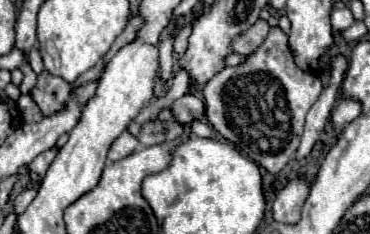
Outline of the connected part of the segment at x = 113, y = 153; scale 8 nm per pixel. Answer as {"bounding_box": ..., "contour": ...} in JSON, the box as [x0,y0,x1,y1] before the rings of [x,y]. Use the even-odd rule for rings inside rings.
{"bounding_box":[108,132,140,162],"contour":[[[122,132],[116,140],[114,140],[114,144],[110,146],[110,152],[108,152],[108,160],[112,160],[112,162],[116,162],[116,160],[122,160],[122,158],[126,158],[128,154],[132,154],[136,148],[140,146],[140,142],[132,136],[132,134],[128,134],[128,132]]]}

